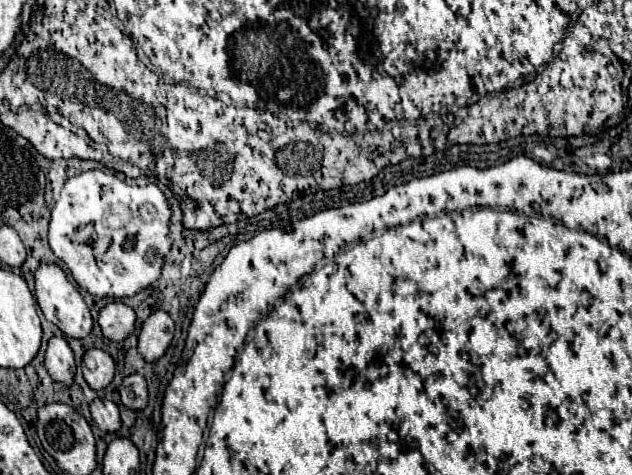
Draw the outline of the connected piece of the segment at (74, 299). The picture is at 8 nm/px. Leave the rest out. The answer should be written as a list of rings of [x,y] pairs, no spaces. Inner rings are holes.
[[[39,263],[37,271],[35,271],[35,297],[37,297],[37,303],[39,303],[45,319],[55,323],[65,335],[69,335],[69,337],[89,335],[89,331],[93,327],[89,309],[87,309],[83,297],[79,295],[79,291],[67,281],[63,269],[57,263]]]

